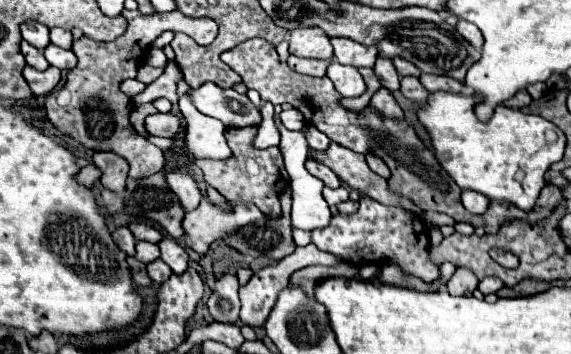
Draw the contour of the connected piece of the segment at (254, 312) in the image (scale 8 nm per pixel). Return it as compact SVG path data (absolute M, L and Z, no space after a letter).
M312 243L306 245L306 247L296 247L294 253L290 253L288 257L284 257L282 261L278 261L274 265L268 265L268 267L260 269L258 273L252 275L252 279L244 287L240 287L240 301L242 301L240 321L250 325L250 327L260 327L264 323L264 319L270 315L270 311L272 311L272 307L278 299L278 293L288 285L288 277L296 269L302 269L302 267L308 267L308 265L340 265L340 263L344 263L344 259L332 255L330 251L320 251Z

